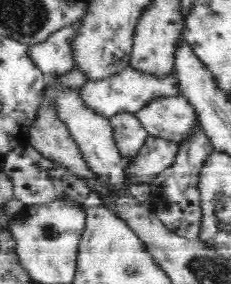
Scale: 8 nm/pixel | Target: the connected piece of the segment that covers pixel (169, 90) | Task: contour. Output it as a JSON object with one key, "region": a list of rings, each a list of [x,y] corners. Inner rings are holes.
{"region":[[[127,67],[121,74],[113,75],[113,78],[101,79],[97,82],[87,82],[79,90],[82,103],[90,111],[94,111],[97,115],[102,115],[107,119],[121,113],[137,114],[145,104],[153,98],[159,96],[174,96],[180,93],[176,72],[163,75],[163,77],[155,77],[141,73],[134,67]]]}

